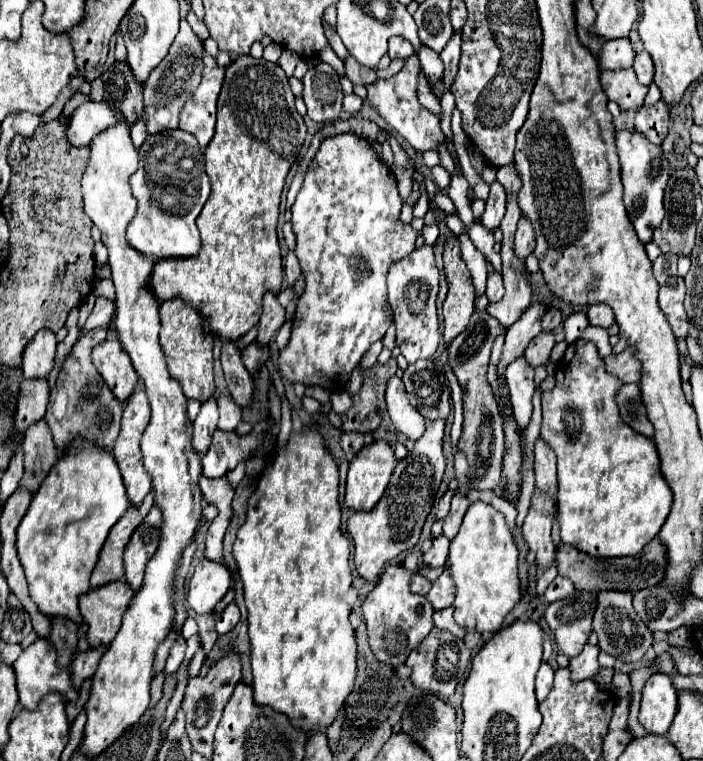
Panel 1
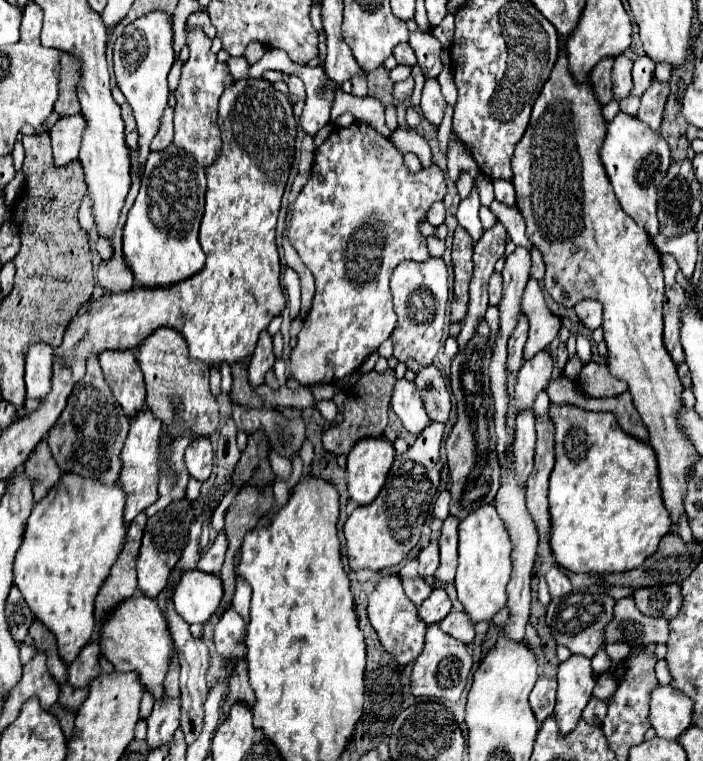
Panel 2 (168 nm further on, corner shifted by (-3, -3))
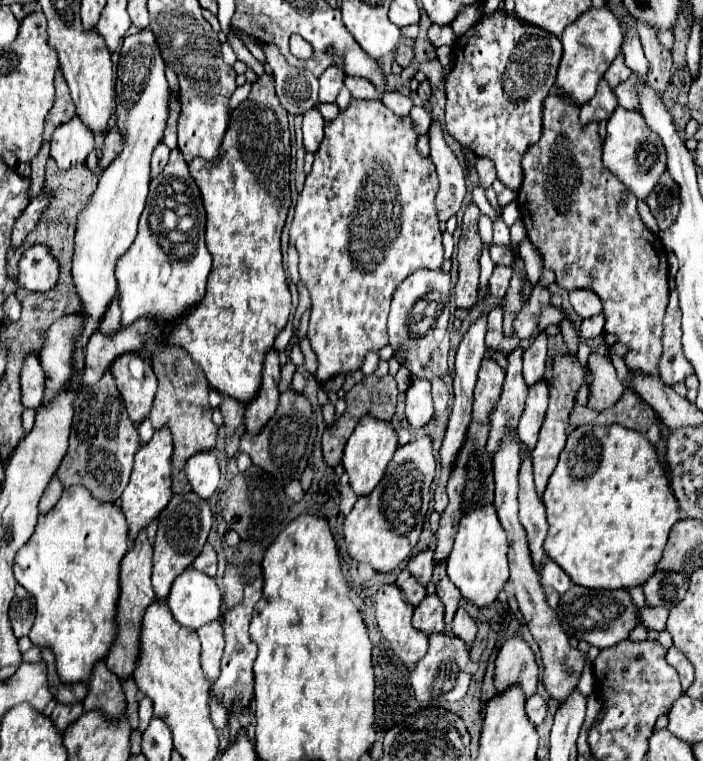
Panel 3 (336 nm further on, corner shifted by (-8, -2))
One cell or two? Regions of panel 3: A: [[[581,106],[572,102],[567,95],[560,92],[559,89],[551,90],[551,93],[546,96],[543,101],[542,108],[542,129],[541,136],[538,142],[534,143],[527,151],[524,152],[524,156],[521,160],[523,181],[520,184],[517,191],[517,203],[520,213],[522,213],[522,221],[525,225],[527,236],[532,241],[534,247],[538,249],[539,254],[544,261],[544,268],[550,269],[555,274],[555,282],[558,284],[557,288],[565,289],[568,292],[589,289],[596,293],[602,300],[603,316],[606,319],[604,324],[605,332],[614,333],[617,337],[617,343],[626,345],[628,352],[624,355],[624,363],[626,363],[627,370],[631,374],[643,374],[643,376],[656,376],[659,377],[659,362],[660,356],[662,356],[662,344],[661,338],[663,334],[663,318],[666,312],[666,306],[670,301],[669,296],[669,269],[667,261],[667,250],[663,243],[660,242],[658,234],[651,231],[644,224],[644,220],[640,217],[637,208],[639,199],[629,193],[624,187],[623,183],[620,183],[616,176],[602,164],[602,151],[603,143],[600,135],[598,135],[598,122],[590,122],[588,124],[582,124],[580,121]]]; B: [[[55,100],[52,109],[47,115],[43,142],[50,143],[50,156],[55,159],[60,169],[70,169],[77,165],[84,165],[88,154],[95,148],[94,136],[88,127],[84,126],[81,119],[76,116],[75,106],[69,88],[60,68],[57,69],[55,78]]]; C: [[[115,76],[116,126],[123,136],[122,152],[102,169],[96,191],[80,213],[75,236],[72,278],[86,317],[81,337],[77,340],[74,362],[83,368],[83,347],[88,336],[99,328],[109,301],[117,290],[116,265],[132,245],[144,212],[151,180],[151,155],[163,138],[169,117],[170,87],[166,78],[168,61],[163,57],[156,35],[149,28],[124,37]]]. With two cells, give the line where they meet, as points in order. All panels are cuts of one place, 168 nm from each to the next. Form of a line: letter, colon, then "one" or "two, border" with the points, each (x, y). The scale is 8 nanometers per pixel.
A: one
B: two, border (75, 116), (61, 123), (50, 135), (49, 142)
C: one

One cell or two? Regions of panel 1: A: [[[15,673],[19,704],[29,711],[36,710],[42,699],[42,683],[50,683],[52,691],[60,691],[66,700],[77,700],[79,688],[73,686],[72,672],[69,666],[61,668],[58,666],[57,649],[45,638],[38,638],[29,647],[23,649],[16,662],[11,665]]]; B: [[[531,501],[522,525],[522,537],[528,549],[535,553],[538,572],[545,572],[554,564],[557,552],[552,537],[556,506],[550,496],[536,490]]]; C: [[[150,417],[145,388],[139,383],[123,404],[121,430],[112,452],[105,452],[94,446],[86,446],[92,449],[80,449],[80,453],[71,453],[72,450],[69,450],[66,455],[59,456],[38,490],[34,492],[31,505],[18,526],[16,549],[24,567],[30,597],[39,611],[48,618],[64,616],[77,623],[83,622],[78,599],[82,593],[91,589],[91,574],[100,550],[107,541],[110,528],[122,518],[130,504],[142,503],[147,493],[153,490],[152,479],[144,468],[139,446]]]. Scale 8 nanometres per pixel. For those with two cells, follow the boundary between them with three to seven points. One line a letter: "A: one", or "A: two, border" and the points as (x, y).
A: one
B: one
C: two, border (112, 452), (111, 455), (117, 464), (130, 503)

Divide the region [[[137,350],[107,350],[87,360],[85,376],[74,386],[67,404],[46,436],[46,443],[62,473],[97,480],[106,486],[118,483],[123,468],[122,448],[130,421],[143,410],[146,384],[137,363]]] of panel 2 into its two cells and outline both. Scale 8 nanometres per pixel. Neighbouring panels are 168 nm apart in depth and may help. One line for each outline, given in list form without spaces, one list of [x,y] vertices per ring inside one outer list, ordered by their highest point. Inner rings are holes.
[[[134,349],[107,350],[98,356],[105,383],[130,420],[144,411],[146,399],[145,379],[136,353]]]
[[[91,355],[85,376],[74,386],[61,416],[46,436],[46,443],[62,473],[77,474],[112,486],[118,483],[123,468],[122,448],[130,421],[105,383],[98,357]]]

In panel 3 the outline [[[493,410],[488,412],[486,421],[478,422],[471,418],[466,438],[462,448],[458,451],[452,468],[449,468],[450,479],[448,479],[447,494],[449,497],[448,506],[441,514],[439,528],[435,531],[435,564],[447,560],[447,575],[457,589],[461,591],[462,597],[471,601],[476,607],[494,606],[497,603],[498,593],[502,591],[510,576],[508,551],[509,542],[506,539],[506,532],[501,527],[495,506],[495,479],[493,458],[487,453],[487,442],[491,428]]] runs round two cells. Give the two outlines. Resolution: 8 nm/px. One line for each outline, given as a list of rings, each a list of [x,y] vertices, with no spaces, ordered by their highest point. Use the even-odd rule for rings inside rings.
[[[493,410],[488,412],[486,421],[478,422],[475,418],[471,418],[466,438],[462,444],[462,448],[458,451],[452,468],[449,468],[450,479],[448,479],[447,494],[449,497],[448,506],[441,514],[439,528],[435,531],[435,564],[447,560],[450,555],[453,544],[458,532],[460,519],[464,514],[468,514],[472,510],[481,509],[486,505],[490,505],[495,501],[495,479],[493,458],[487,453],[487,442],[491,428],[491,418]]]
[[[492,504],[486,505],[481,509],[472,510],[468,514],[464,514],[464,517],[460,519],[453,549],[447,558],[447,575],[456,588],[461,591],[462,597],[471,601],[476,607],[484,608],[496,605],[498,593],[502,591],[508,581],[510,571],[508,557],[506,556],[509,551],[509,542],[506,536],[504,528],[501,527],[501,523],[498,520],[495,506]]]

